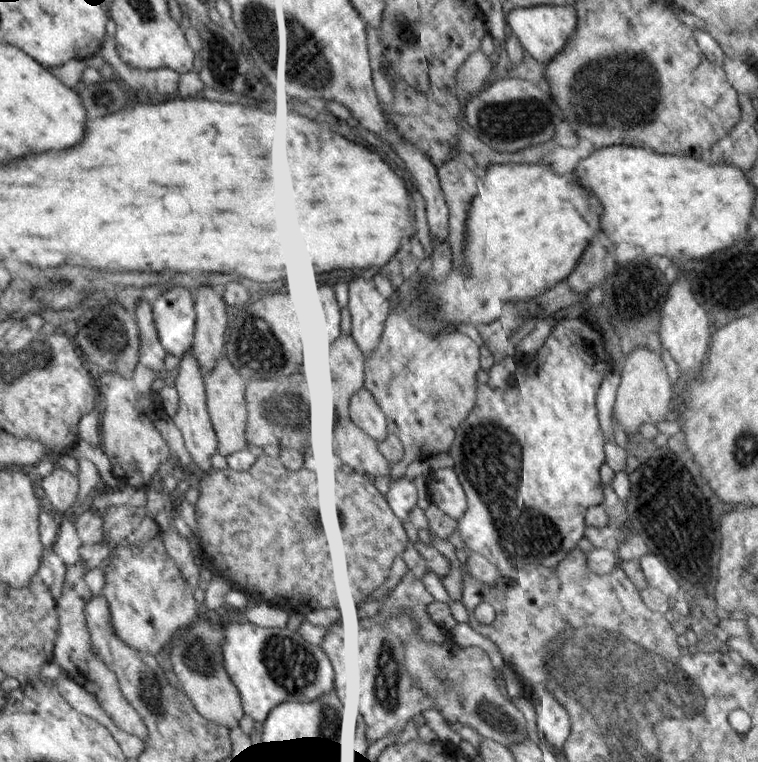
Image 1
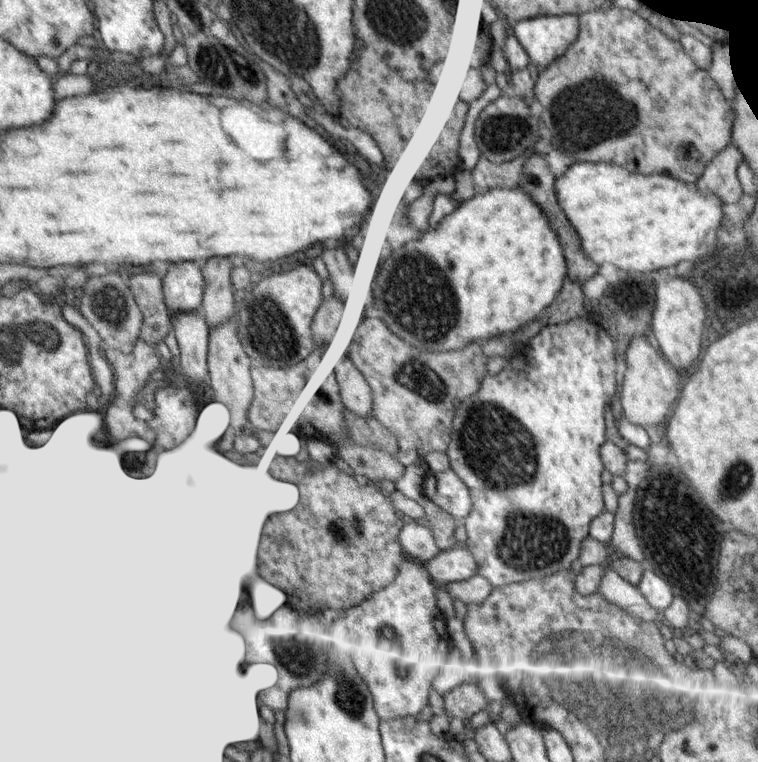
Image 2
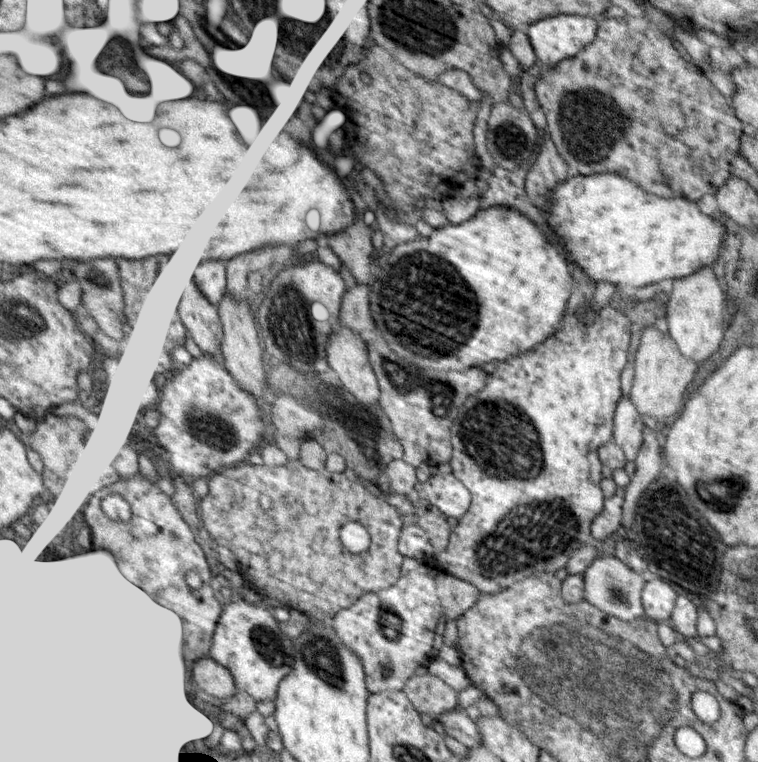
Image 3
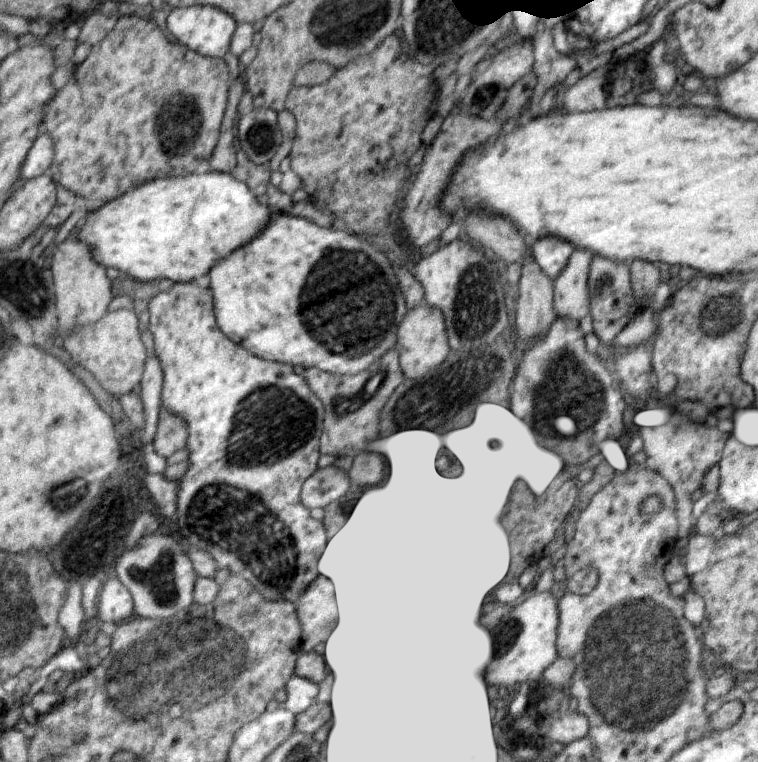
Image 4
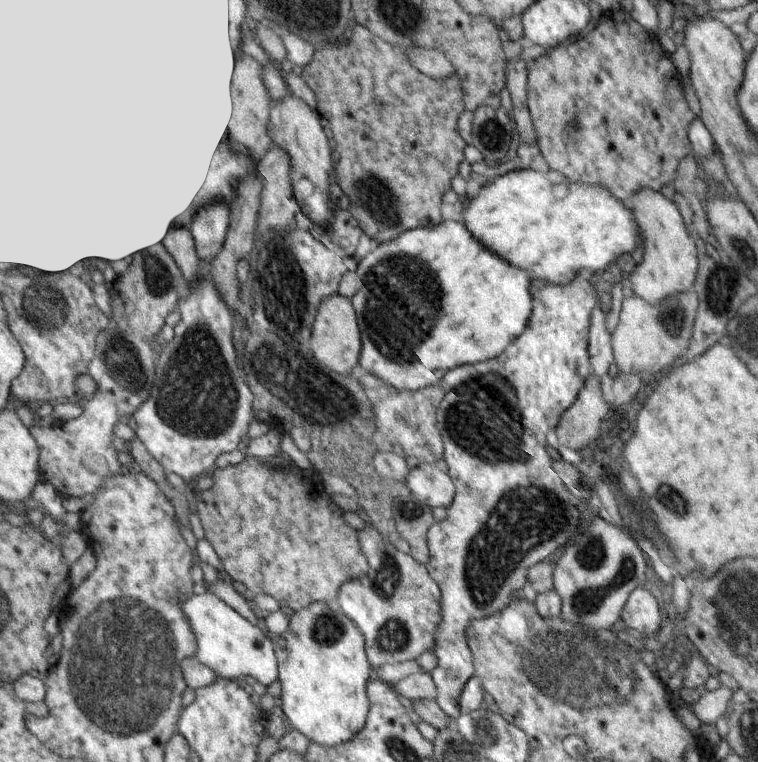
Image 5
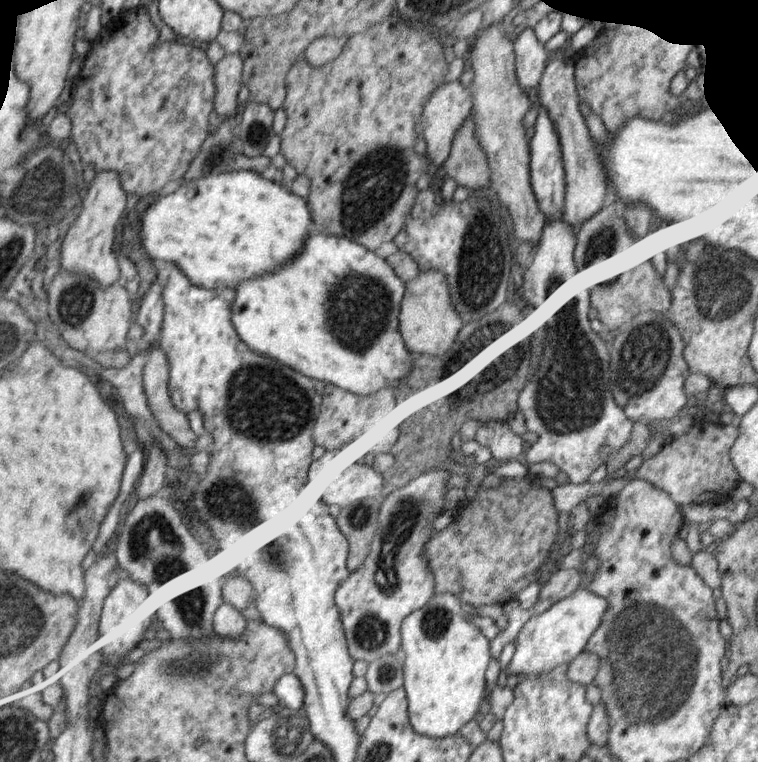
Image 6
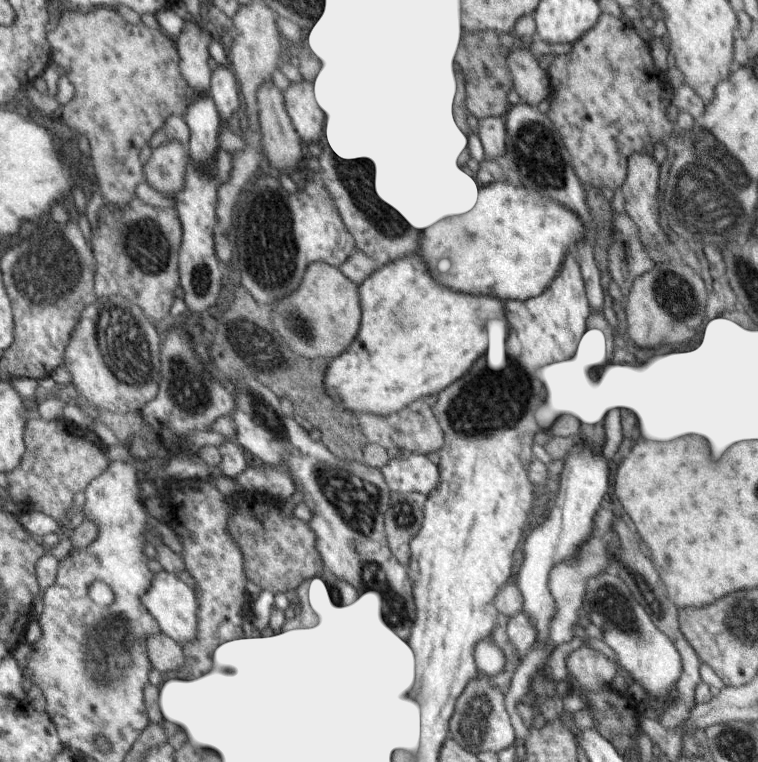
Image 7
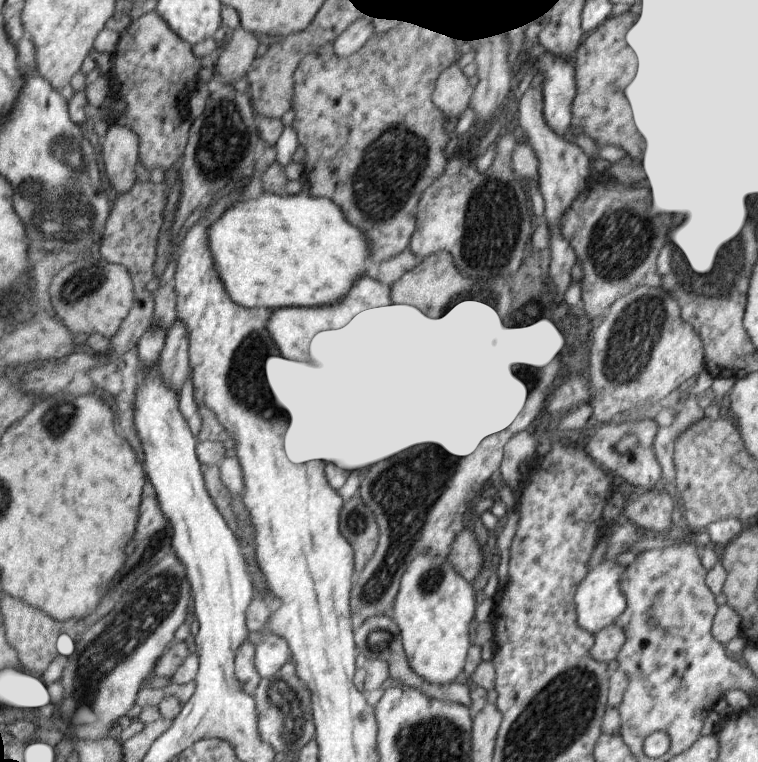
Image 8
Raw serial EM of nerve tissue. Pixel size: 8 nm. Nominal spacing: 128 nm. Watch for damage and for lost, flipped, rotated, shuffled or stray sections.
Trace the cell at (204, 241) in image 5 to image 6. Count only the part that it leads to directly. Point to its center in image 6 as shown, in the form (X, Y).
(545, 171)

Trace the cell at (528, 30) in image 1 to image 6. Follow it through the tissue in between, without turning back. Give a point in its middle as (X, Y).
(194, 15)

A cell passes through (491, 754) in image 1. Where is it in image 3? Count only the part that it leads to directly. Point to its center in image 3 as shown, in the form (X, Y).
(455, 723)

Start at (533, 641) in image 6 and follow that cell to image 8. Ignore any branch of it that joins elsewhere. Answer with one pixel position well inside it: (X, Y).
(597, 600)

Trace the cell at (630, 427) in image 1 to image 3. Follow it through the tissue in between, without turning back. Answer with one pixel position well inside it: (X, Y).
(661, 373)

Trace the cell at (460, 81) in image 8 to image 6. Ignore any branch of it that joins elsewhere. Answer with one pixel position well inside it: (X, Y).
(449, 106)

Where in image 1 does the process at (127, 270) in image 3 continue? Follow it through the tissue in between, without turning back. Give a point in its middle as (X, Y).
(153, 354)

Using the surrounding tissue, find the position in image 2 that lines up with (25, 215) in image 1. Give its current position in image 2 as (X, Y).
(22, 203)

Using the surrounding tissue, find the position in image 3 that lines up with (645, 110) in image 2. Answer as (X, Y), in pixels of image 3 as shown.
(655, 115)

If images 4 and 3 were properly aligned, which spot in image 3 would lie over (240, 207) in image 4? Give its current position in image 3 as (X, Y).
(533, 217)

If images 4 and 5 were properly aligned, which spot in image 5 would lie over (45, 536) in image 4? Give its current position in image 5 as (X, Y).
(707, 531)

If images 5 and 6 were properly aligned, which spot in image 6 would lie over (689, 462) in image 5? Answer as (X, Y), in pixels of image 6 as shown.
(56, 457)

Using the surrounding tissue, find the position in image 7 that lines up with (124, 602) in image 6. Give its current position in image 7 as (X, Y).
(630, 607)

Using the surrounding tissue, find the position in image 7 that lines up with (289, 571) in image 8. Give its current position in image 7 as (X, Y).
(468, 571)

